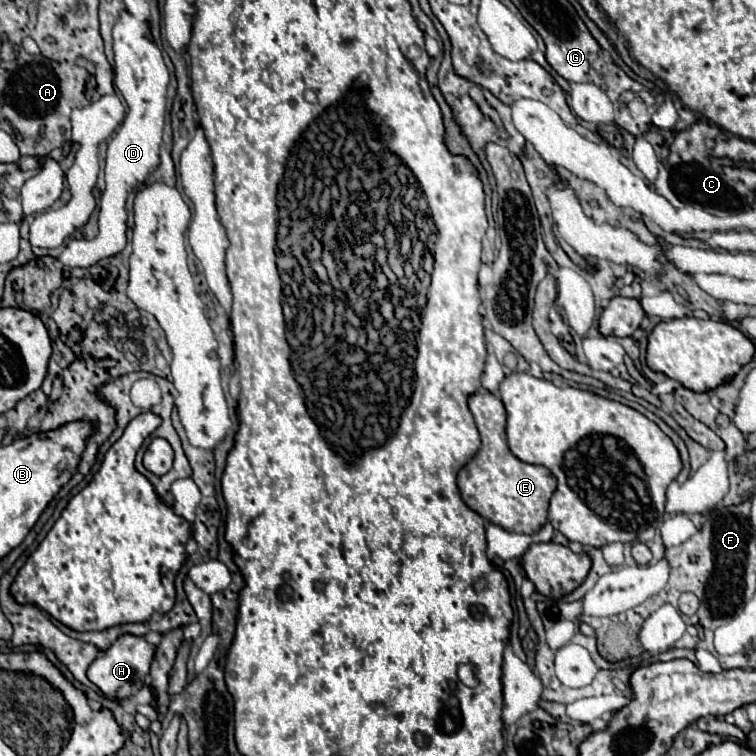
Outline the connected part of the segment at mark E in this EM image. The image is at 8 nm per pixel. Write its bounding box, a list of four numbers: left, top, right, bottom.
[457,391,557,535]

